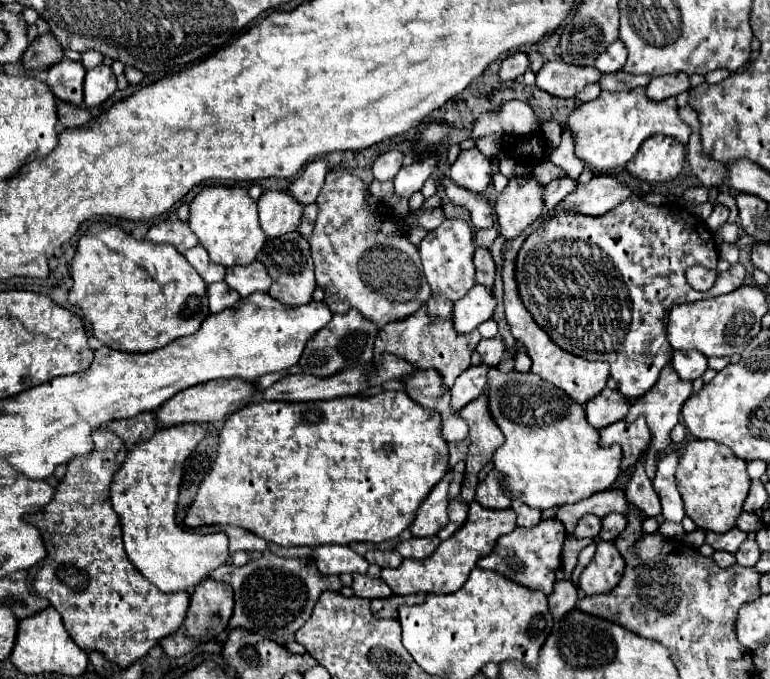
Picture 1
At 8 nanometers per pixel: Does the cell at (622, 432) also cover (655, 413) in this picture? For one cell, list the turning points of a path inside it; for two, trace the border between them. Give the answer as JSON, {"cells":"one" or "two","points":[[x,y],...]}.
{"cells":"two","points":[[625,420],[628,423],[633,423],[638,417],[645,417],[652,436],[651,445],[647,452]]}

